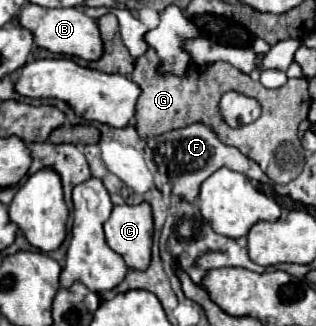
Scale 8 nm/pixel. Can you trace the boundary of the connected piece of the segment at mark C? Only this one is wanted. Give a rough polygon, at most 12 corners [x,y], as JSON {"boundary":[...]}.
{"boundary":[[148,202],[114,206],[108,246],[130,268],[146,270],[152,252]]}

